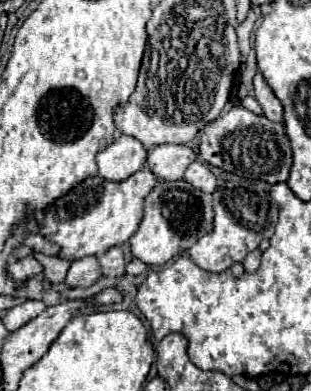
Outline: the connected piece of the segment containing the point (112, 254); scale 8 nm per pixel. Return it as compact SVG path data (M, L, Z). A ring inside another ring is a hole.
M120 247L108 249L98 261L100 261L100 267L102 267L102 275L112 277L112 279L124 275L124 265L126 265L126 261L124 261L124 255L122 255Z

